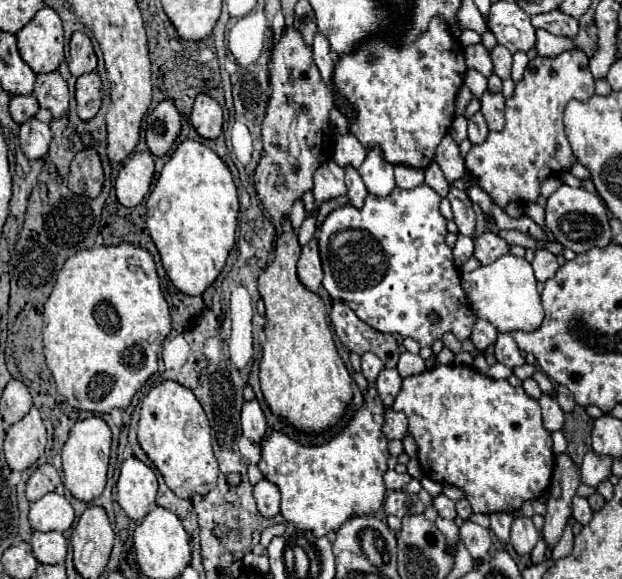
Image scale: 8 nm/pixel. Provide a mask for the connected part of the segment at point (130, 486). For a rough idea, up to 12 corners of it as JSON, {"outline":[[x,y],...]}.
{"outline":[[128,458],[120,468],[118,504],[136,522],[156,508],[158,480]]}

